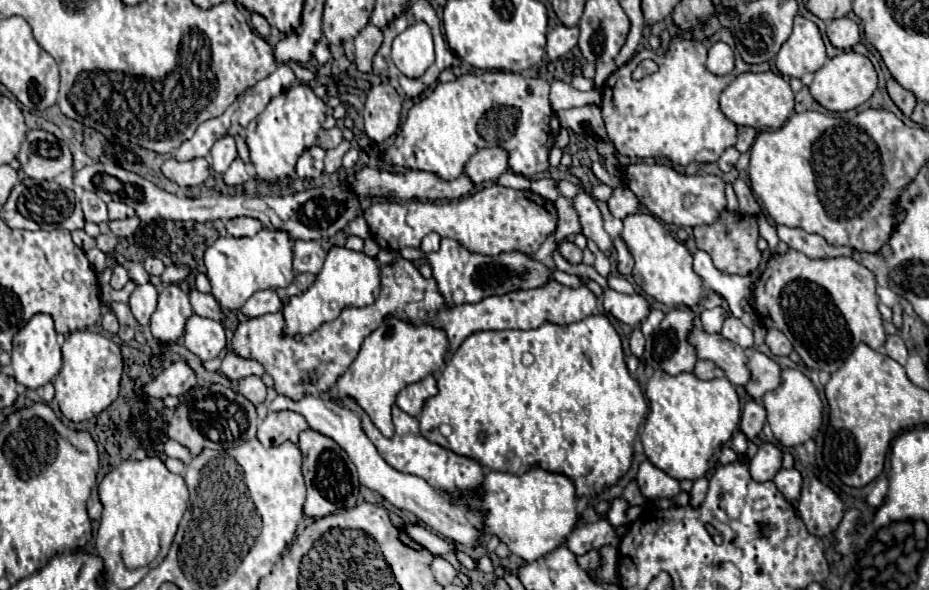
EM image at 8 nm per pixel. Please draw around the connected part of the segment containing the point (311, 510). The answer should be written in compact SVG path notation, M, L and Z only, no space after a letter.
M310 428L300 434L298 448L302 452L302 472L304 472L306 488L308 488L304 514L308 518L324 518L328 514L354 508L360 496L360 484L358 484L358 472L354 464L350 462L348 454L332 438L318 434Z

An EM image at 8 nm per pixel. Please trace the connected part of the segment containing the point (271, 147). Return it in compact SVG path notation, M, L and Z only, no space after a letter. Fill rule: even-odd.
M294 84L280 96L272 98L262 114L258 114L246 128L246 142L250 148L250 160L256 168L256 176L268 184L280 182L292 184L296 160L316 144L316 136L326 118L328 106L304 84Z

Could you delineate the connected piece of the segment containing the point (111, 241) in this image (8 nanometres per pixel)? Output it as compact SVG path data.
M100 234L100 236L96 238L96 242L98 242L98 248L108 254L108 252L114 252L114 250L116 250L118 238L112 236L112 234Z

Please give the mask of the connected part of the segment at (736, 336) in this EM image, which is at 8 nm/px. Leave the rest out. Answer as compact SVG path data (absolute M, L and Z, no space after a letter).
M730 314L728 320L724 322L722 336L728 338L730 342L742 346L742 348L750 348L750 346L754 344L754 340L752 340L752 330L746 328L746 326L740 322L740 318L736 318L736 316L732 316L732 314Z

